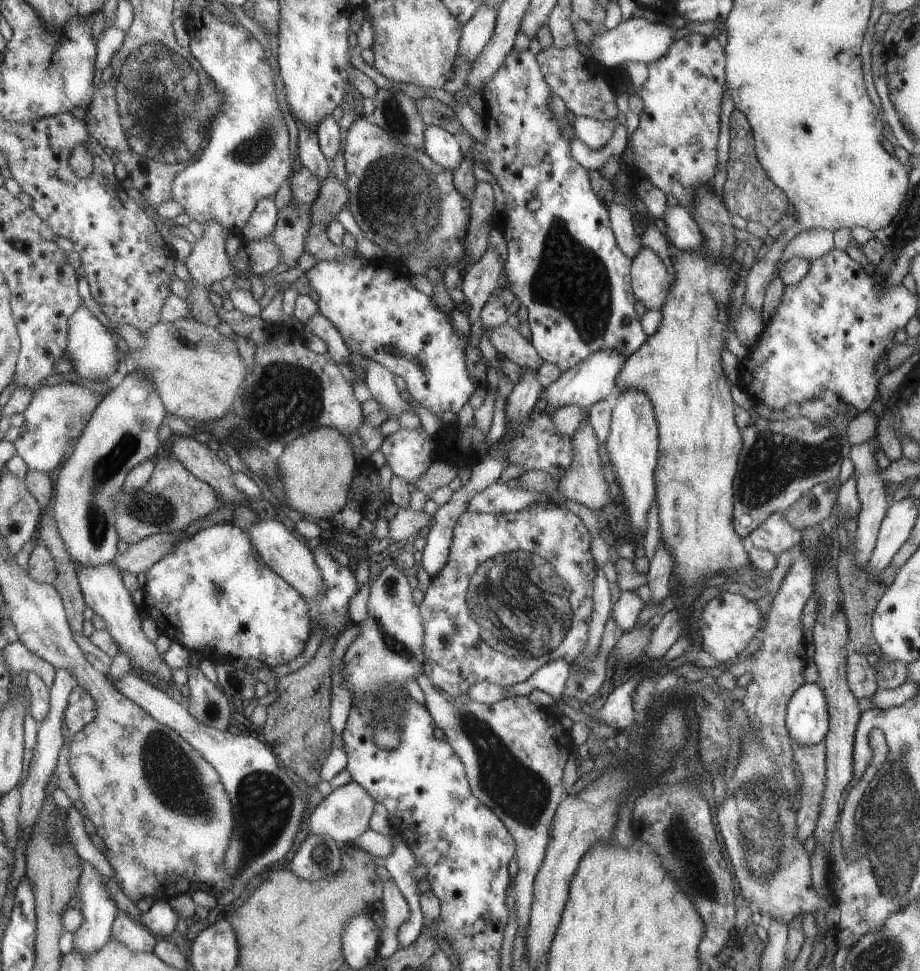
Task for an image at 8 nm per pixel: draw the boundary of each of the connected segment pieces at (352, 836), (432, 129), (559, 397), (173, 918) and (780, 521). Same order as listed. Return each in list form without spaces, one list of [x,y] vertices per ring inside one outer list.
[[[355,781],[335,787],[312,809],[308,819],[309,833],[307,835],[319,835],[323,838],[333,839],[340,846],[351,843],[368,829],[374,803],[366,790]]]
[[[424,125],[422,150],[449,170],[453,170],[463,158],[457,137],[435,125]]]
[[[601,349],[589,354],[584,361],[578,362],[571,369],[561,372],[555,381],[546,386],[543,394],[541,394],[538,406],[549,413],[561,405],[590,407],[594,402],[613,394],[616,376],[622,369],[625,359],[626,354],[617,349]]]
[[[169,900],[154,901],[146,912],[142,912],[136,918],[145,926],[148,926],[157,936],[171,936],[177,930],[179,914],[171,906]]]
[[[775,511],[767,517],[765,522],[748,534],[745,542],[747,545],[777,556],[797,543],[796,532],[787,516],[782,511]]]

